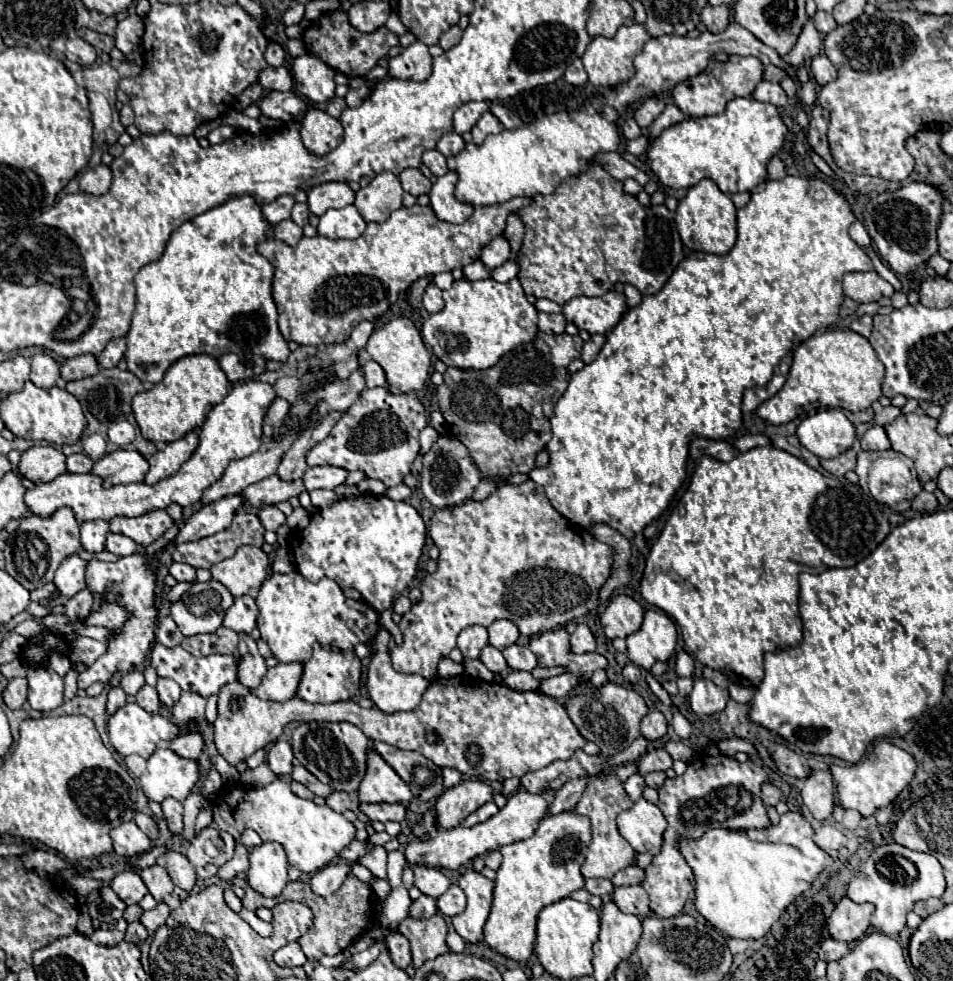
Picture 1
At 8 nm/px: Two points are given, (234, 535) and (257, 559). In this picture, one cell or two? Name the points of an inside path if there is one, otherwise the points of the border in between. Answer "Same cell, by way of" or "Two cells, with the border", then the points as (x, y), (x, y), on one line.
Two cells, with the border (210, 570), (212, 565), (216, 565), (217, 562), (234, 557), (240, 547), (246, 545), (261, 547)

